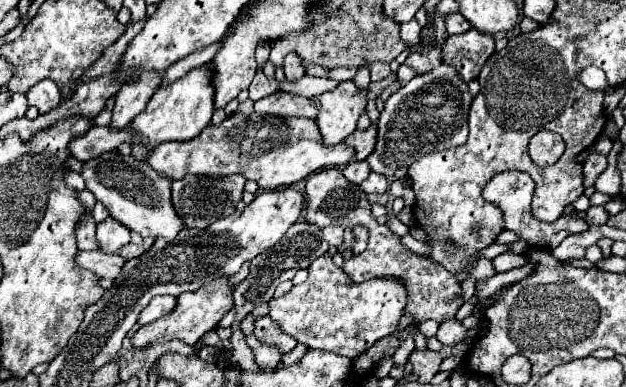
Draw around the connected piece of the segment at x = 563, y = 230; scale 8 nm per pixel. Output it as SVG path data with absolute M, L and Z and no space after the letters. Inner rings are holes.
M504 171L500 175L496 175L484 189L484 197L492 203L496 203L502 213L504 213L504 223L508 231L514 231L520 239L528 241L532 249L554 249L558 247L568 235L576 235L576 233L584 233L588 229L588 223L580 217L572 219L570 215L562 215L558 217L554 223L542 223L538 221L532 211L530 211L530 201L532 201L532 193L534 193L534 181L528 173L522 171Z

